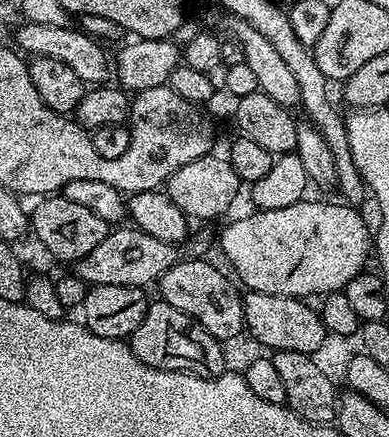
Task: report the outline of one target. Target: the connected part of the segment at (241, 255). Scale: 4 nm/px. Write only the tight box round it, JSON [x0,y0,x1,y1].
[218,198,370,298]

